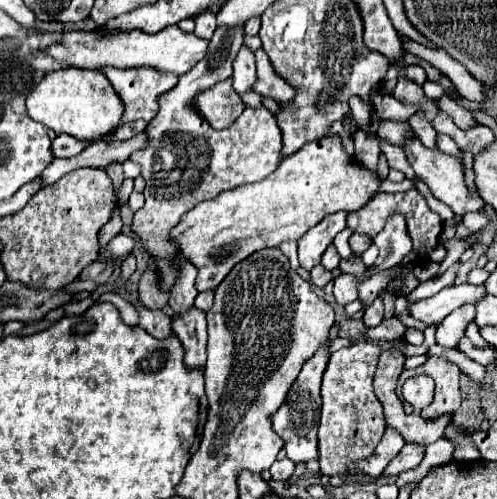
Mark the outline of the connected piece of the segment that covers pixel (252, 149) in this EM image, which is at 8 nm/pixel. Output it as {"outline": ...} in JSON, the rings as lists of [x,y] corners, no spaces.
{"outline":[[[244,26],[216,28],[206,58],[188,70],[188,74],[180,76],[180,82],[160,98],[160,110],[146,128],[146,148],[130,156],[132,162],[142,166],[142,176],[146,180],[146,204],[134,214],[132,230],[148,248],[150,256],[170,258],[176,252],[168,234],[180,222],[182,214],[204,200],[216,198],[224,190],[264,180],[282,160],[282,132],[274,114],[266,108],[244,108],[232,126],[214,130],[192,106],[200,90],[208,90],[218,80],[226,80],[232,74],[232,62],[242,42]]]}

